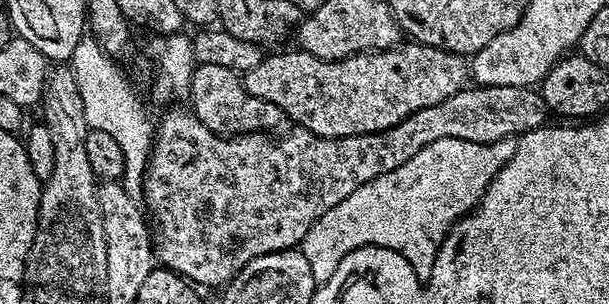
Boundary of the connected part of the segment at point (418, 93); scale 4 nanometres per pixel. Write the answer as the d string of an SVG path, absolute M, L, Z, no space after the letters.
M415 41L391 47L389 51L370 51L346 59L319 59L299 49L284 51L281 55L270 54L265 54L259 65L242 75L244 87L256 97L262 97L262 101L278 105L289 120L293 119L293 124L321 135L323 139L374 135L385 131L410 117L410 113L418 113L418 109L430 109L430 105L454 97L454 93L463 91L470 83L470 63L465 56Z

